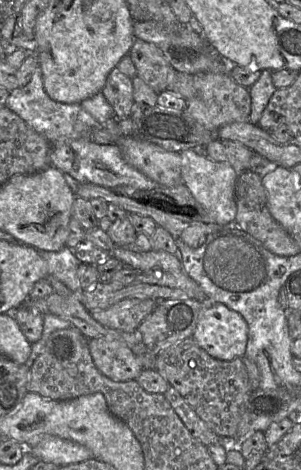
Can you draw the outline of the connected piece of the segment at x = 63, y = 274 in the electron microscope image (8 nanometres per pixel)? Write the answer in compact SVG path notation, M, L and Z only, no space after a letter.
M66 245L59 251L38 250L38 252L47 262L50 275L61 281L72 292L80 293L82 291L77 277L80 262L71 248Z

